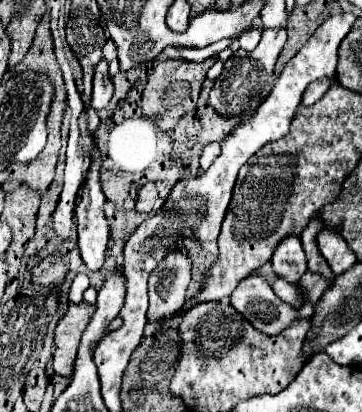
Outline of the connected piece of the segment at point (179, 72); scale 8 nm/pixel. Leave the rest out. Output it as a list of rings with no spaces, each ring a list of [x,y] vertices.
[[[217,55],[201,61],[201,63],[191,63],[191,61],[181,61],[181,59],[169,59],[163,63],[157,63],[153,69],[147,87],[143,91],[143,115],[155,121],[161,129],[173,129],[177,121],[191,111],[197,105],[197,97],[201,91],[201,85],[205,81],[205,75],[209,67],[217,61]]]

